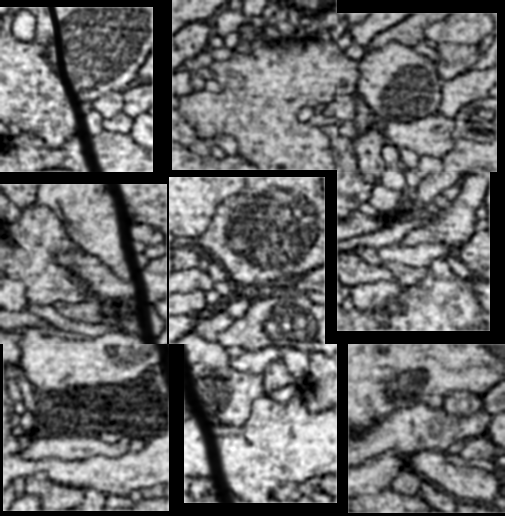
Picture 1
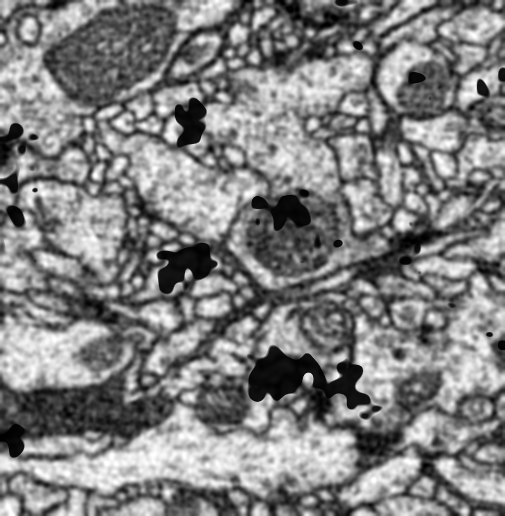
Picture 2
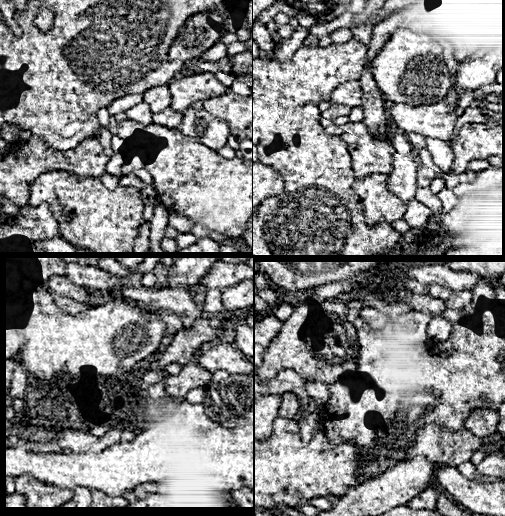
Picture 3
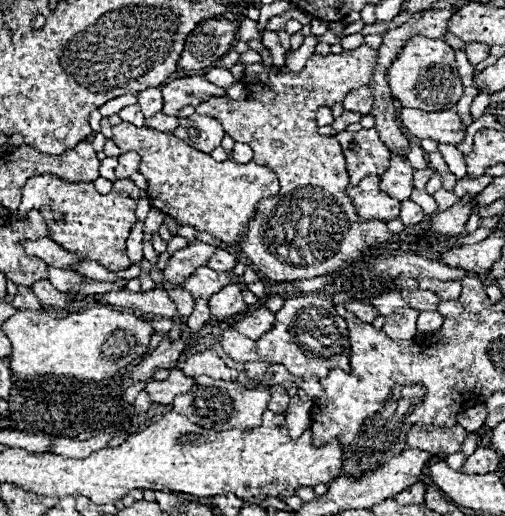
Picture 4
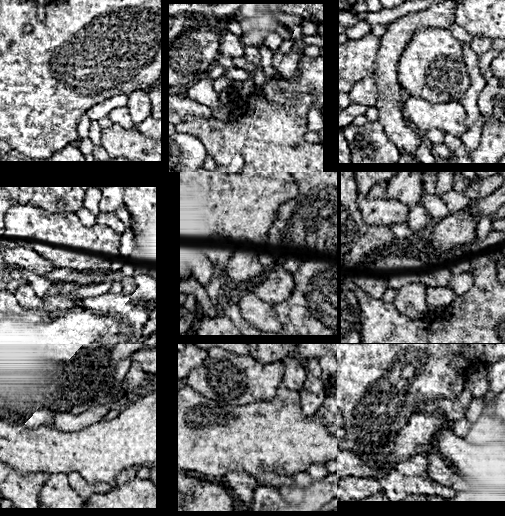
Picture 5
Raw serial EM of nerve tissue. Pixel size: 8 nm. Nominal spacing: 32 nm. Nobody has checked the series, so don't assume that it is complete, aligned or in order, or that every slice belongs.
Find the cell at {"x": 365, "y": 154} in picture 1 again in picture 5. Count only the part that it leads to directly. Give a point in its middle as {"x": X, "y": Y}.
{"x": 406, "y": 186}

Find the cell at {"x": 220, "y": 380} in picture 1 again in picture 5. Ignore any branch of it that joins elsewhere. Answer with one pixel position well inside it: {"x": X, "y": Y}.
{"x": 234, "y": 380}

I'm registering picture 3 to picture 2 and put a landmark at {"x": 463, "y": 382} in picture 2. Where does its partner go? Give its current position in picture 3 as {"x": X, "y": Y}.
{"x": 466, "y": 394}

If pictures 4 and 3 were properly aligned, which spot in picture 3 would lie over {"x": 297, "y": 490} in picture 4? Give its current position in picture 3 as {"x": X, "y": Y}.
{"x": 308, "y": 497}

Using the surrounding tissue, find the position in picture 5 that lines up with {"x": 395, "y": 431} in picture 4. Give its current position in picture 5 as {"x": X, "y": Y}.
{"x": 399, "y": 398}

